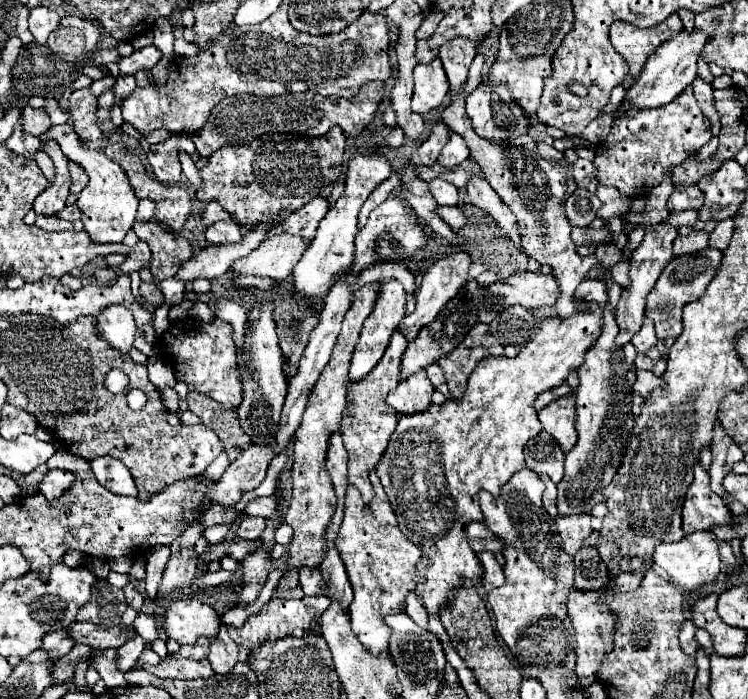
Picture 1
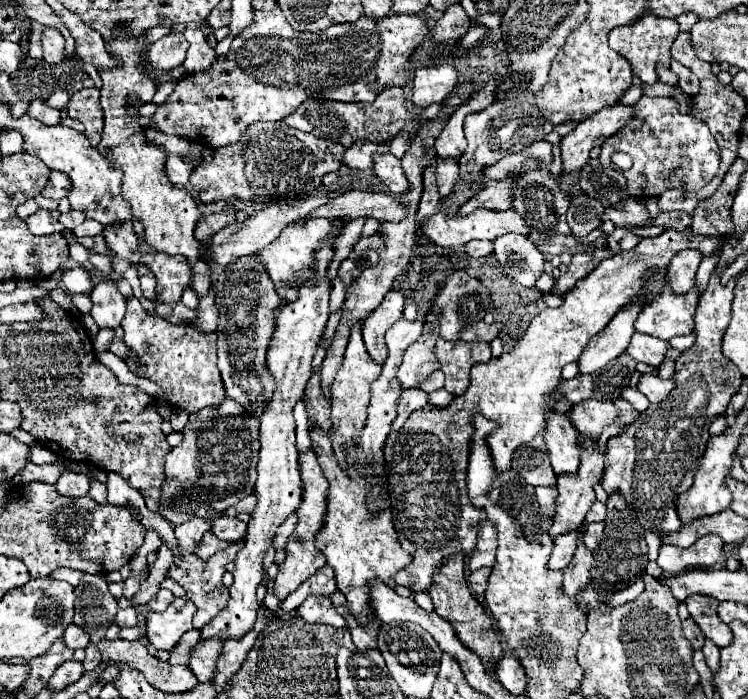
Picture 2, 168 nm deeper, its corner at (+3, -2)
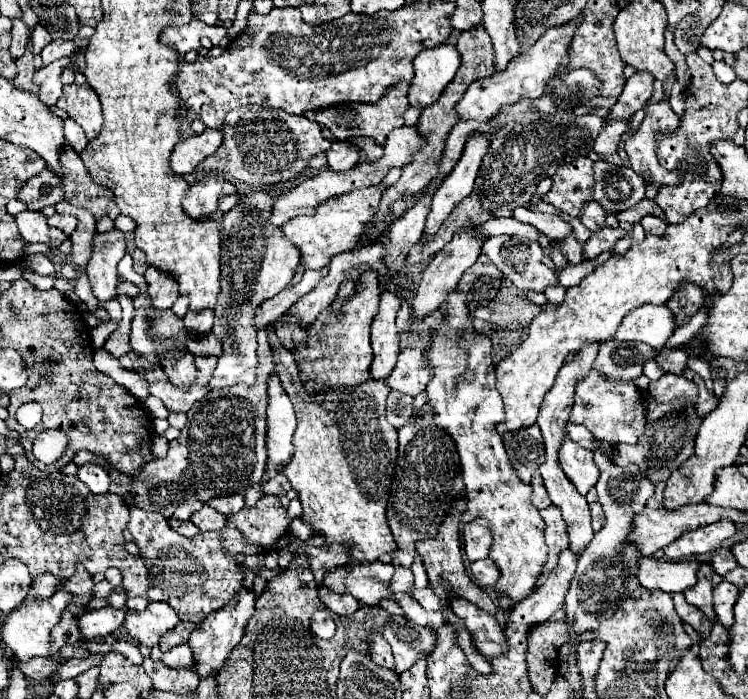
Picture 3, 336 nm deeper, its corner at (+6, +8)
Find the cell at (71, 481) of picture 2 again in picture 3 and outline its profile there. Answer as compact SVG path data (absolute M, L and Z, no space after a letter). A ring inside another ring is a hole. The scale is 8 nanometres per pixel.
M83 464L77 470L77 478L93 492L93 494L105 494L109 490L109 476L99 464Z

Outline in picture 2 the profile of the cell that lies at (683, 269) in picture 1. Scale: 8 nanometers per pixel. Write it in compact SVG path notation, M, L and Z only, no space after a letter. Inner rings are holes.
M668 282L664 286L664 294L644 306L634 322L636 332L648 334L660 340L670 340L674 336L686 336L694 330L694 312L698 306L698 290L684 298L676 298L672 290L668 290Z

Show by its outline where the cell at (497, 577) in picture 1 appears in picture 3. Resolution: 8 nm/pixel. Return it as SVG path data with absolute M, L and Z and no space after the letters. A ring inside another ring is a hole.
M489 558L473 562L471 564L471 574L473 574L473 580L479 586L493 586L499 580L499 570L493 564L493 560L489 560Z

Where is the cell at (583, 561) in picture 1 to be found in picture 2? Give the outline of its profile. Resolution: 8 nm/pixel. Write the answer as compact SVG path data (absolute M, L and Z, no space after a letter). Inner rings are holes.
M594 522L594 524L588 524L588 526L586 526L584 544L586 544L590 550L596 550L596 546L600 546L602 530L604 530L604 524L602 524L602 522Z

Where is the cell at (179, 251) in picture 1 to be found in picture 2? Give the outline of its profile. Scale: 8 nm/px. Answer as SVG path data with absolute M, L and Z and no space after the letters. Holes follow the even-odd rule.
M144 254L142 264L146 264L156 276L156 302L180 302L184 288L190 286L192 280L192 270L188 270L188 262L184 262L184 258L168 254Z

